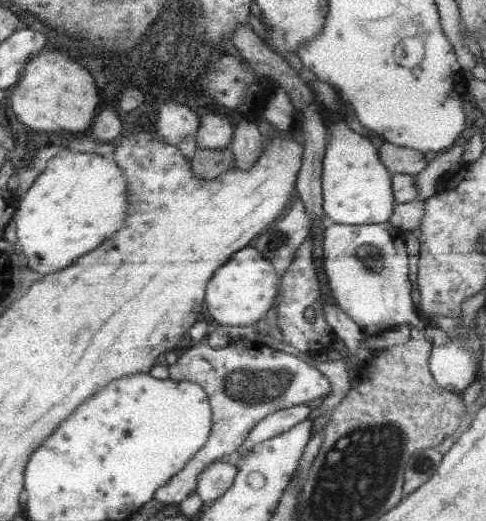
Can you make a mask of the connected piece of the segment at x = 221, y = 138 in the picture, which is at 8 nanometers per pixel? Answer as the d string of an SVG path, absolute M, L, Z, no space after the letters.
M207 113L201 117L195 132L197 148L225 148L231 143L233 129L231 122L221 113Z

